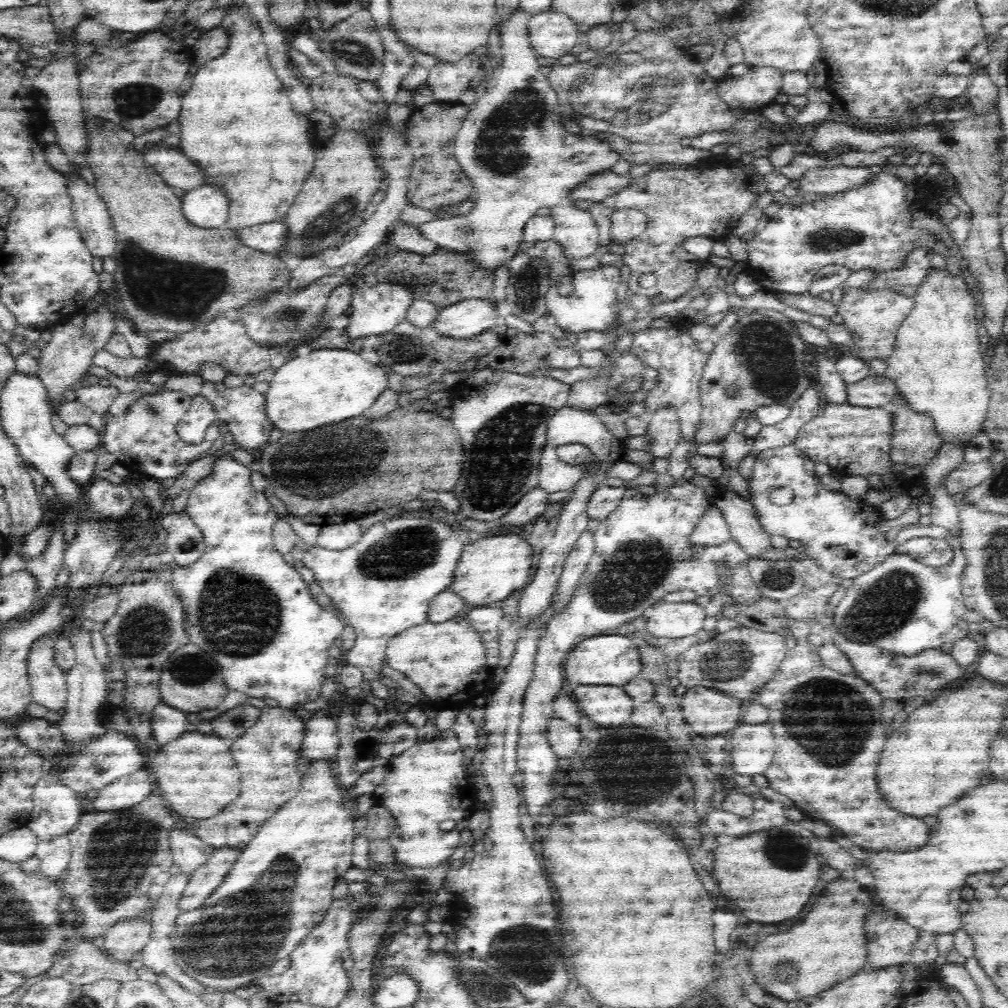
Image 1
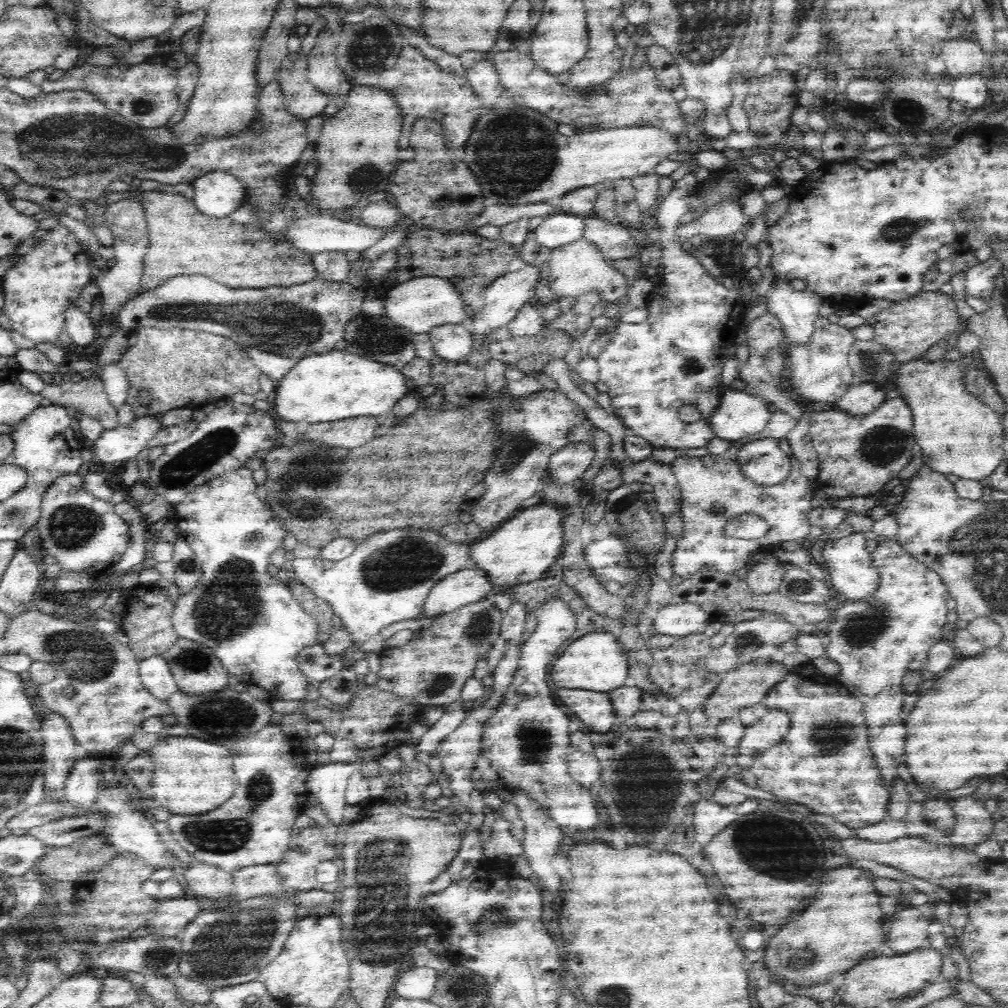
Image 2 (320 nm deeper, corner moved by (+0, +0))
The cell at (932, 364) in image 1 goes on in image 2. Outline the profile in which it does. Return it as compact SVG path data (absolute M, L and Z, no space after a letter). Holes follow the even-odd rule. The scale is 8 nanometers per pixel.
M924 357L914 359L900 364L891 392L903 393L903 397L912 411L913 434L916 444L922 449L924 465L938 474L946 476L954 474L954 476L958 476L959 480L981 482L988 480L998 465L1002 463L1005 433L997 412L970 394L970 391L966 391L964 370L959 360L944 363L940 359L938 362L930 363Z

